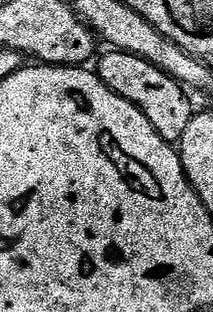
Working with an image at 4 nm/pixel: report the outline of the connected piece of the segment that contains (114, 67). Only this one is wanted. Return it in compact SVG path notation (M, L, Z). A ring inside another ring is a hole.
M121 49L104 52L108 53L102 54L103 52L101 52L99 54L100 62L98 62L98 57L94 65L96 76L102 79L102 83L106 83L106 87L110 87L110 91L122 95L122 99L130 99L130 103L134 103L134 107L138 107L138 111L142 111L142 115L146 115L146 119L150 119L154 131L158 131L158 135L162 135L162 139L166 139L169 143L179 143L194 115L192 101L188 98L191 97L189 90L170 75L166 75L166 71L154 67L154 63L150 63L138 55L127 53Z

